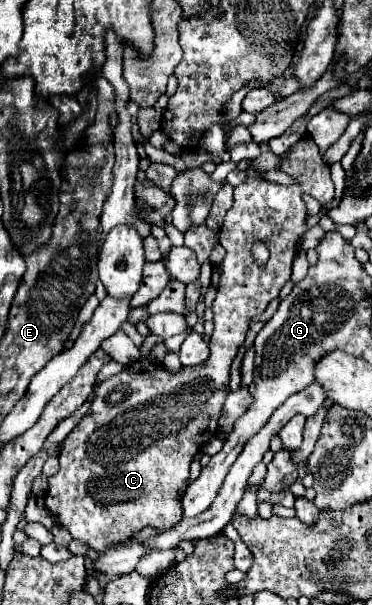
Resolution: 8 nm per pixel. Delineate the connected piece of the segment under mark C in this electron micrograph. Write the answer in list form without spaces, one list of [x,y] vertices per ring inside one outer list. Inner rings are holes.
[[[310,137],[300,139],[286,153],[280,171],[298,179],[300,185],[274,185],[264,181],[258,171],[248,169],[248,179],[242,185],[234,187],[234,205],[228,209],[218,233],[218,241],[226,249],[226,257],[220,265],[220,289],[212,307],[214,335],[210,343],[210,359],[198,367],[184,367],[180,373],[170,373],[162,365],[152,363],[150,359],[138,359],[130,363],[122,373],[106,381],[98,381],[94,387],[94,401],[90,409],[62,443],[62,451],[58,457],[60,471],[48,477],[46,507],[54,515],[54,519],[72,533],[74,539],[86,543],[98,553],[104,553],[104,549],[112,543],[132,539],[134,533],[138,533],[146,525],[168,531],[182,519],[178,489],[188,481],[190,463],[194,461],[194,455],[218,431],[220,411],[228,395],[230,365],[246,339],[250,319],[260,315],[268,307],[268,303],[278,297],[280,289],[290,281],[292,261],[298,251],[298,239],[306,233],[308,213],[302,195],[310,193],[320,203],[330,203],[334,199],[330,167],[322,161],[316,143]],[[258,235],[268,235],[264,239],[270,249],[270,261],[266,263],[266,267],[260,267],[252,261],[250,249]]]

